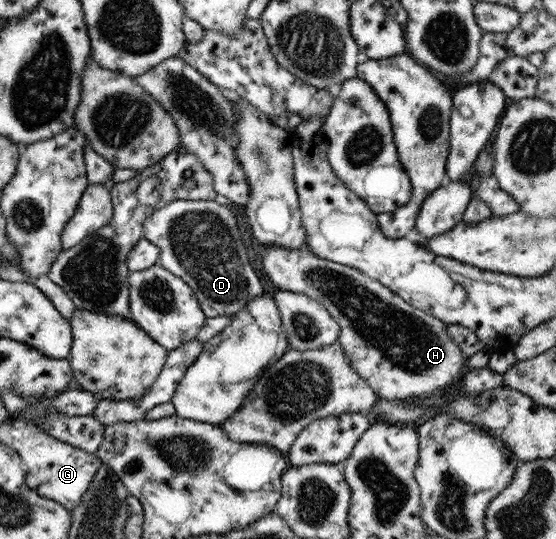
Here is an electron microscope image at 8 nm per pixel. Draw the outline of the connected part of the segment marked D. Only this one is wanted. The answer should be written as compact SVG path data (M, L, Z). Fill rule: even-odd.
M172 199L143 219L142 233L158 247L159 266L190 287L205 317L231 316L254 297L263 295L262 285L248 264L236 220L218 202Z

